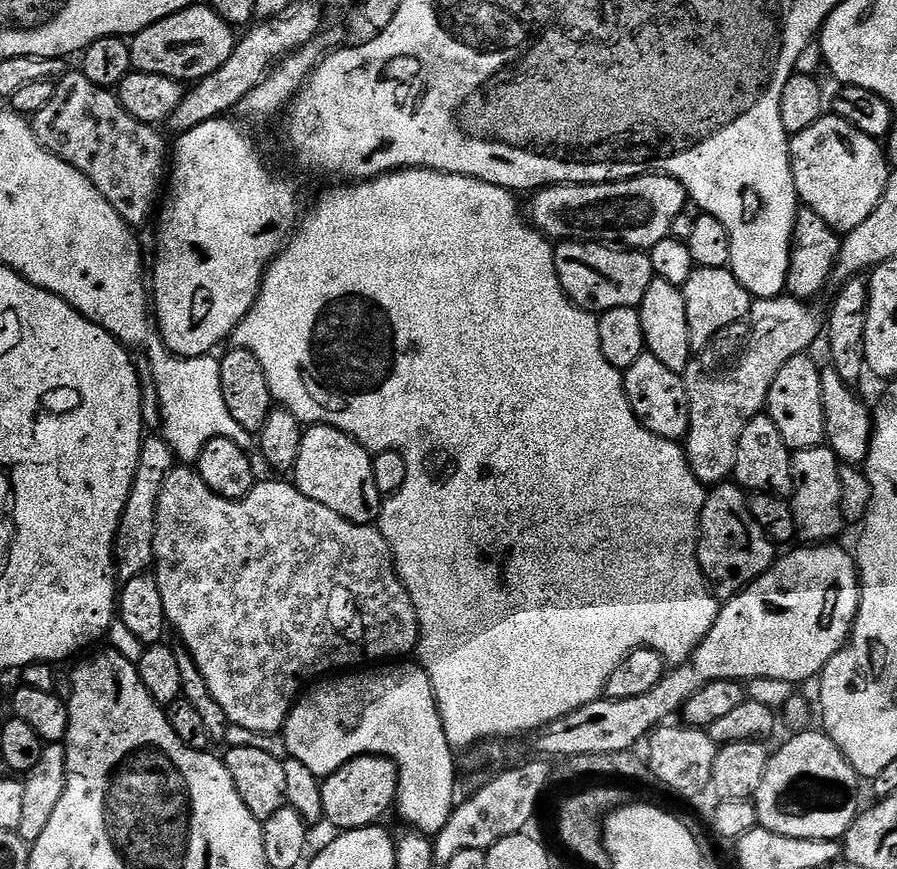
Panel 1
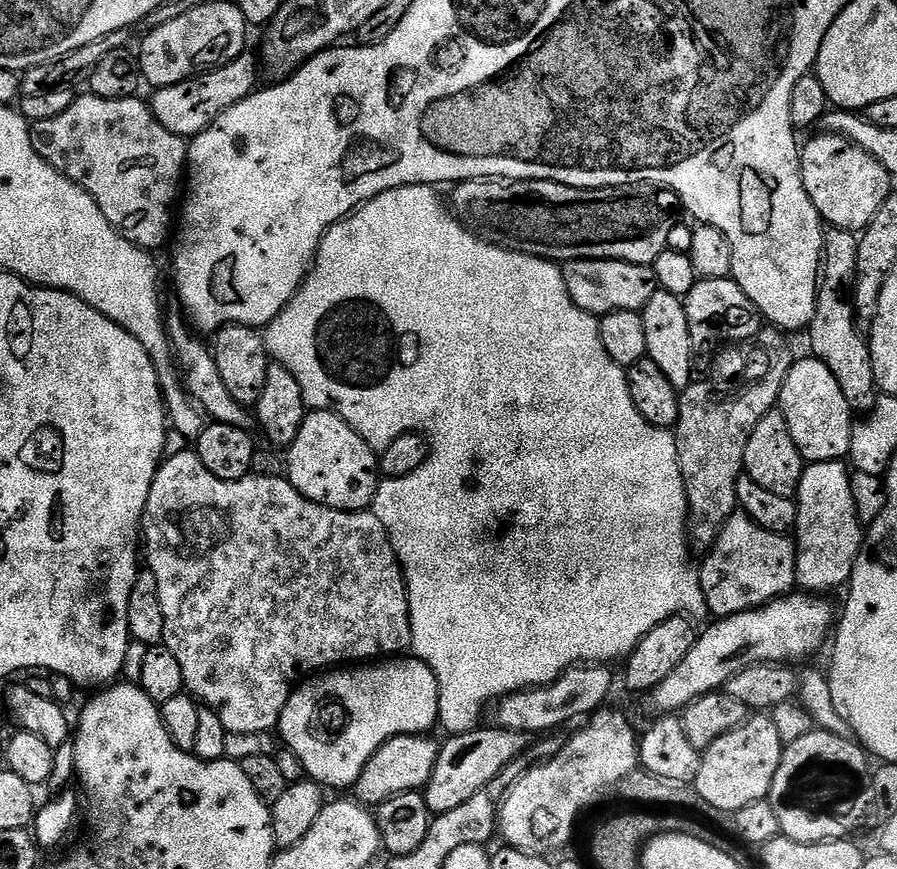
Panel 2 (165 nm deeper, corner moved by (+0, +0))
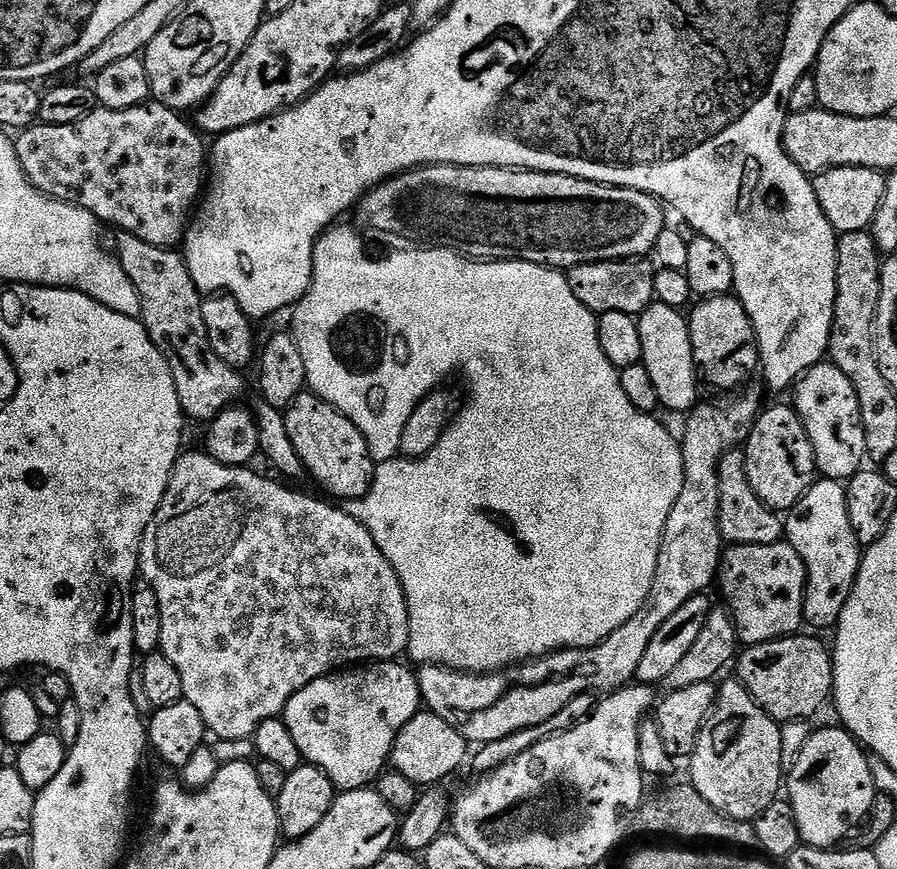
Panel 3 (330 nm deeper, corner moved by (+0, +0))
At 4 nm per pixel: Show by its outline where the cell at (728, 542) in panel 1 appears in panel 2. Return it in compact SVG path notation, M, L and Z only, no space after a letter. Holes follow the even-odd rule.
M737 510L720 528L704 565L698 568L702 594L713 617L723 618L762 608L797 587L796 545L787 535L762 530Z

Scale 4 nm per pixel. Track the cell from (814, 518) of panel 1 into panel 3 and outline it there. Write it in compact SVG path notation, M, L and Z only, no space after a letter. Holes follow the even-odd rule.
M817 479L810 490L786 516L786 542L798 550L798 558L806 566L808 581L804 587L804 624L812 628L835 629L840 622L840 615L854 590L854 582L858 578L862 546L854 534L854 526L850 526L850 510L848 509L848 490L841 481Z

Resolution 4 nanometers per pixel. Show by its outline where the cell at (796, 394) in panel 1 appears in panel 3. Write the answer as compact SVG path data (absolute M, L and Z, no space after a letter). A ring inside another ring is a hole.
M821 362L800 377L795 385L796 413L806 426L806 434L814 446L816 471L823 479L847 482L866 464L866 438L858 410L858 394L850 386L850 378L830 362Z

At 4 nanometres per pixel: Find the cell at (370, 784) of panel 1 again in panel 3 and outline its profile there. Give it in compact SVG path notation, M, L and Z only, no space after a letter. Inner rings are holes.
M421 710L397 734L396 745L392 747L390 764L410 783L423 786L423 784L436 784L439 780L454 775L463 764L465 767L469 756L468 741L462 738L462 734L458 734L458 730L454 730L454 726L450 726L450 722L442 722L442 718L438 718L433 712Z

